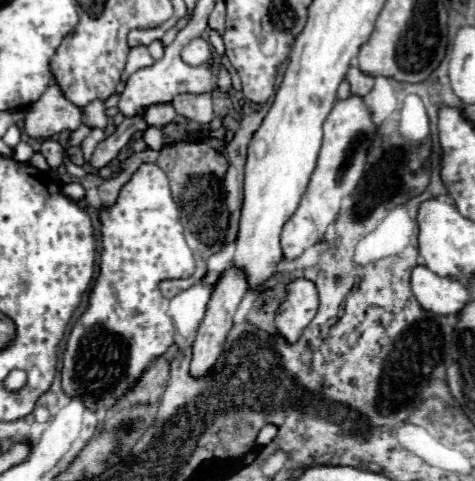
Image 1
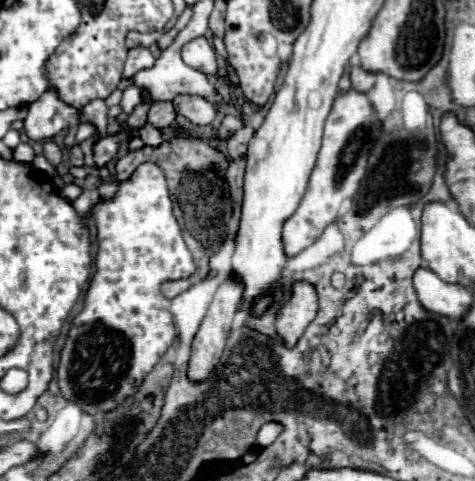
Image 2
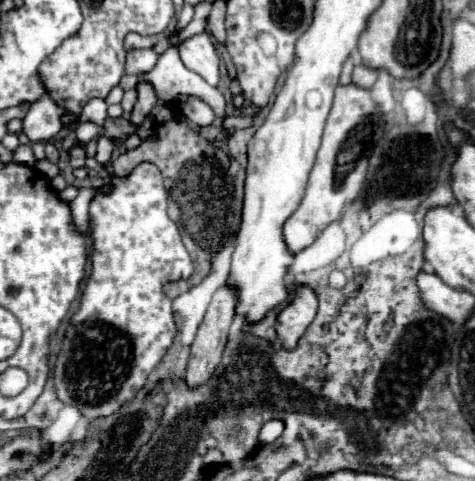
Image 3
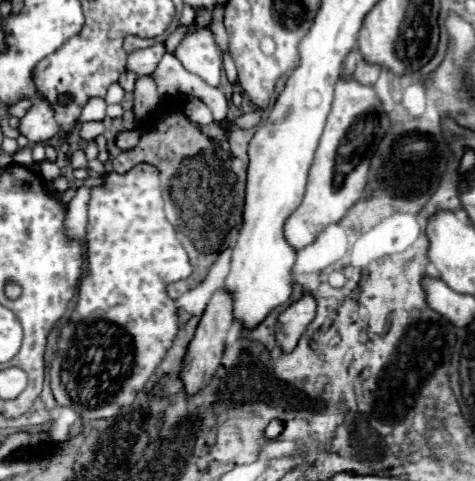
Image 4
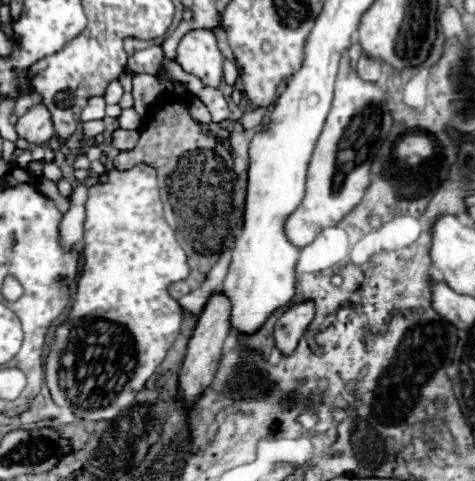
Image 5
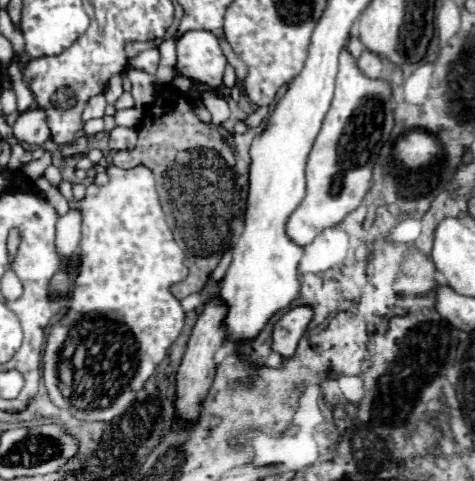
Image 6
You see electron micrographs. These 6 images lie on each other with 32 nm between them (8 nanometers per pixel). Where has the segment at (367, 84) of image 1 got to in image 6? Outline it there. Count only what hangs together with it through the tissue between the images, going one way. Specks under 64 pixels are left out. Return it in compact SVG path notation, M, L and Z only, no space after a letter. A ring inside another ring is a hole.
M364 50L362 56L358 58L358 68L360 68L360 72L364 72L364 76L368 76L368 78L380 78L382 60L380 60L380 56Z

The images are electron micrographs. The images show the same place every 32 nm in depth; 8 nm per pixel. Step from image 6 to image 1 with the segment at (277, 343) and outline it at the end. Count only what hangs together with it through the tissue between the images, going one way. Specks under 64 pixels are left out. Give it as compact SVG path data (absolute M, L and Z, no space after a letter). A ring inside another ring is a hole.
M294 278L286 286L286 300L276 312L278 332L288 340L296 342L302 330L310 324L318 310L318 290L314 282L306 278Z

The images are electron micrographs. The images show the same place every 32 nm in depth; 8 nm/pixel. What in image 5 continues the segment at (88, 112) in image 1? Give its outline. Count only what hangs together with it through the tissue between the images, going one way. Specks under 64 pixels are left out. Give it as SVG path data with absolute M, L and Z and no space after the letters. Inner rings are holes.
M96 96L92 100L88 100L84 112L82 112L82 122L88 122L88 120L102 120L106 114L104 114L104 108L106 108L106 102L102 96Z

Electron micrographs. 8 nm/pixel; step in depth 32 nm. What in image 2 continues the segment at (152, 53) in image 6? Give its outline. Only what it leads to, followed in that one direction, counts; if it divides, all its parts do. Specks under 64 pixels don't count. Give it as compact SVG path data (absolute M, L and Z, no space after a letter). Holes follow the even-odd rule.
M136 47L128 52L128 60L124 66L124 78L130 78L134 72L150 68L156 59L148 48Z

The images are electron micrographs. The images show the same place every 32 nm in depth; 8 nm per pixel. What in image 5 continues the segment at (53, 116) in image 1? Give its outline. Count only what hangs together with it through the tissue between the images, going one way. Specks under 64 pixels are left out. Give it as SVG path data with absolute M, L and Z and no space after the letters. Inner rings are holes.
M42 102L32 106L22 118L18 118L16 132L30 144L46 144L56 134L56 130L52 128L52 116Z

